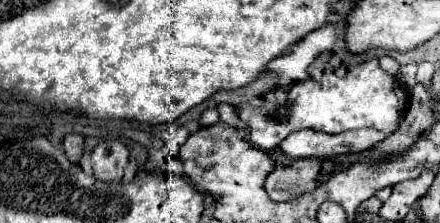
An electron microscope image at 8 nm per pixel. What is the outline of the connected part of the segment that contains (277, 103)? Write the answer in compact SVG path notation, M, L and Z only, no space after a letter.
M377 59L359 63L347 71L345 77L337 77L333 73L325 73L319 83L307 79L303 83L295 83L289 91L273 89L267 97L263 97L263 107L255 109L249 103L239 109L239 119L249 129L249 141L269 151L277 147L289 133L301 129L313 129L321 133L341 133L349 129L375 127L383 129L383 133L393 133L399 129L399 113L403 113L407 105L407 89L405 85L385 73L379 67Z

